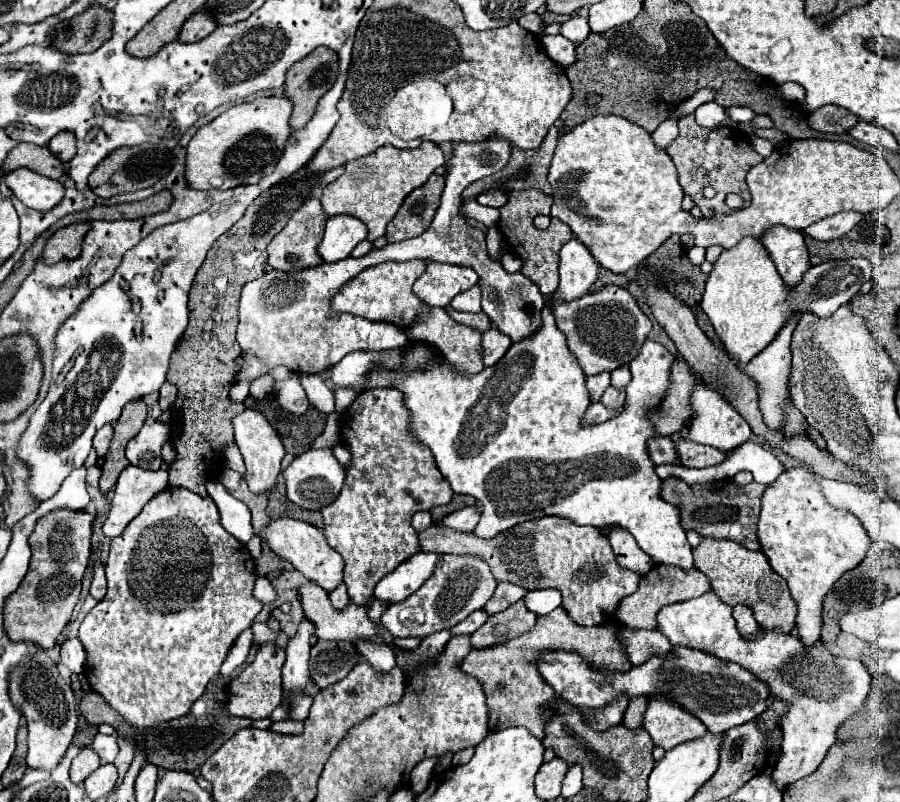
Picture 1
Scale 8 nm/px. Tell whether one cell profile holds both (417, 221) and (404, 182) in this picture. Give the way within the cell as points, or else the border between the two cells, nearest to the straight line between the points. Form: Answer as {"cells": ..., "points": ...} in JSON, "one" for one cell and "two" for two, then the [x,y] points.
{"cells":"two","points":[[384,237],[387,224],[395,217],[405,198],[408,198],[415,188],[420,188],[423,184],[426,184],[427,180],[439,171]]}

